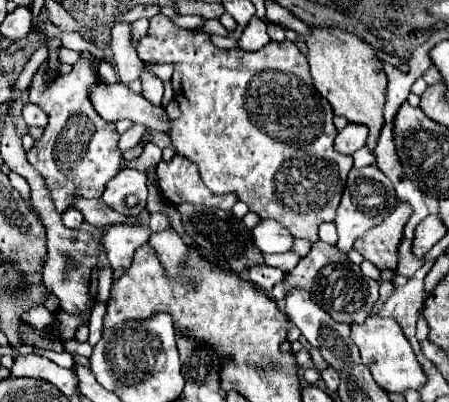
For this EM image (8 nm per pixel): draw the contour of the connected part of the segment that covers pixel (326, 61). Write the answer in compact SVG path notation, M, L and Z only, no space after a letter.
M310 27L308 35L286 31L286 39L306 43L306 57L310 63L314 87L320 91L322 97L328 99L328 103L334 109L334 115L344 115L350 123L362 123L370 129L366 145L370 147L370 151L374 151L378 133L384 125L382 107L386 99L386 73L382 69L382 61L376 57L374 47L358 35L352 35L342 29Z

